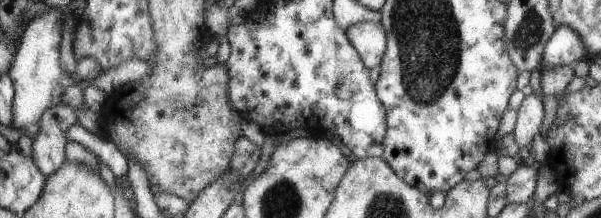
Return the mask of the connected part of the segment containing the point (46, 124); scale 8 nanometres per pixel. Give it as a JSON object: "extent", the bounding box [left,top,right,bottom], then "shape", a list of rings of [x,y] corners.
{"extent":[31,102,77,177],"shape":[[[62,102],[50,105],[40,113],[36,122],[37,131],[31,138],[31,159],[46,177],[65,161],[63,150],[67,141],[66,130],[76,122],[77,112]]]}

